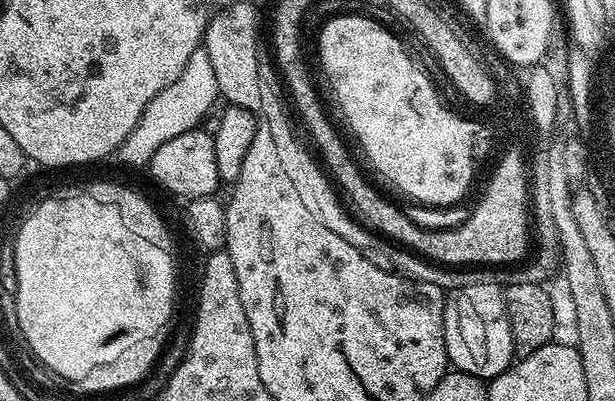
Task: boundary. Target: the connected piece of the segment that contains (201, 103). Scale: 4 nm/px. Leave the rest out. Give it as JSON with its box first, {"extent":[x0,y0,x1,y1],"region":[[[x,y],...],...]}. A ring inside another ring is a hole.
{"extent":[119,47,219,165],"region":[[[204,47],[195,50],[191,58],[187,58],[187,66],[183,66],[183,74],[167,86],[167,90],[159,90],[155,98],[143,112],[135,130],[129,135],[119,149],[119,157],[125,164],[148,165],[149,160],[163,146],[163,142],[171,142],[171,138],[179,138],[179,134],[187,134],[187,130],[198,127],[201,119],[213,108],[213,103],[219,99],[217,90],[217,65],[207,58]]]}

